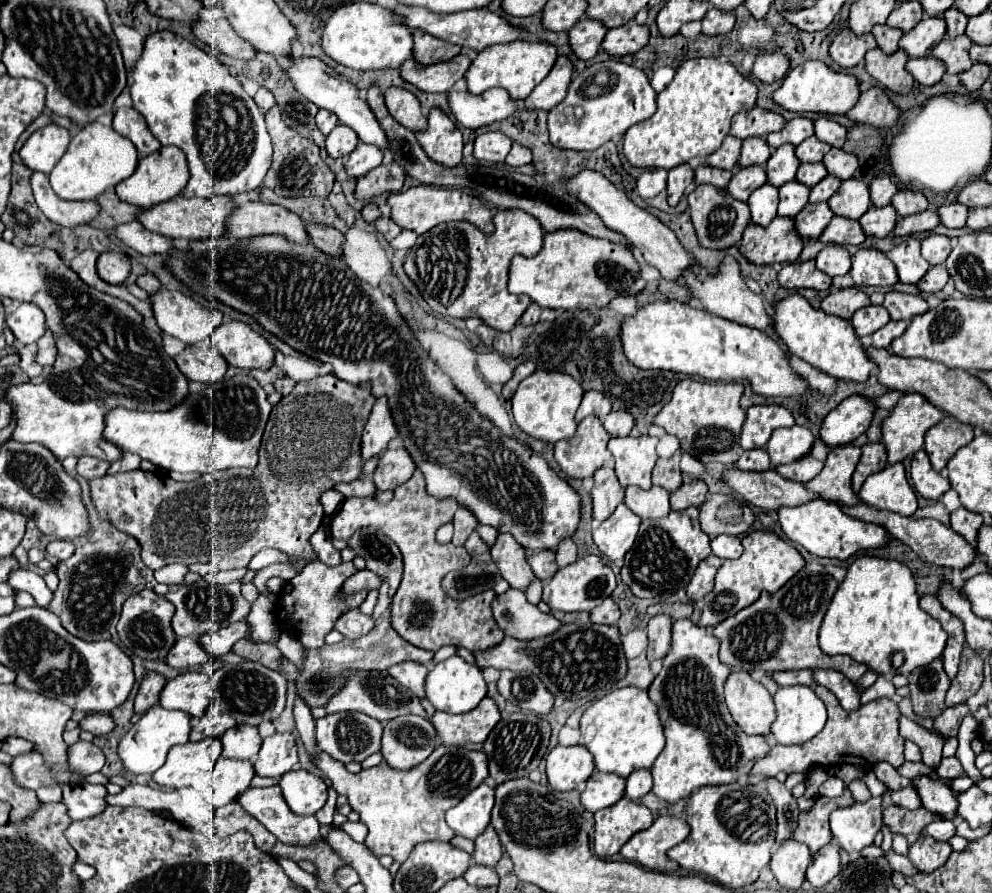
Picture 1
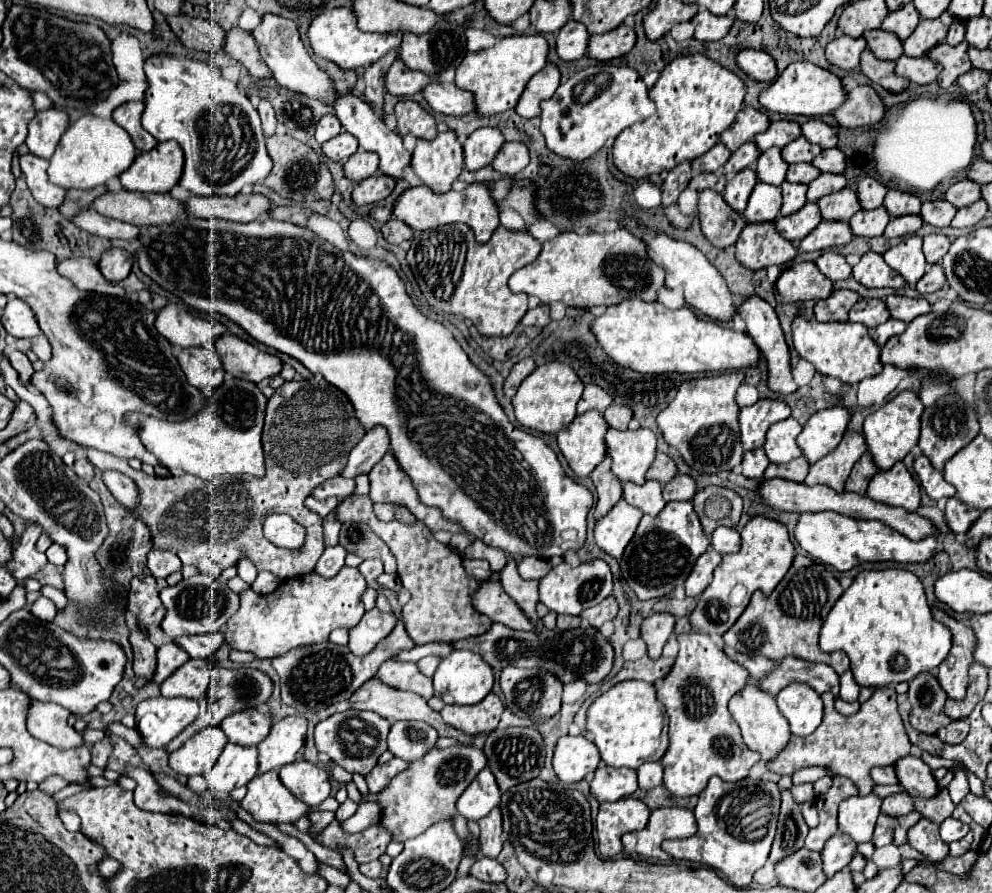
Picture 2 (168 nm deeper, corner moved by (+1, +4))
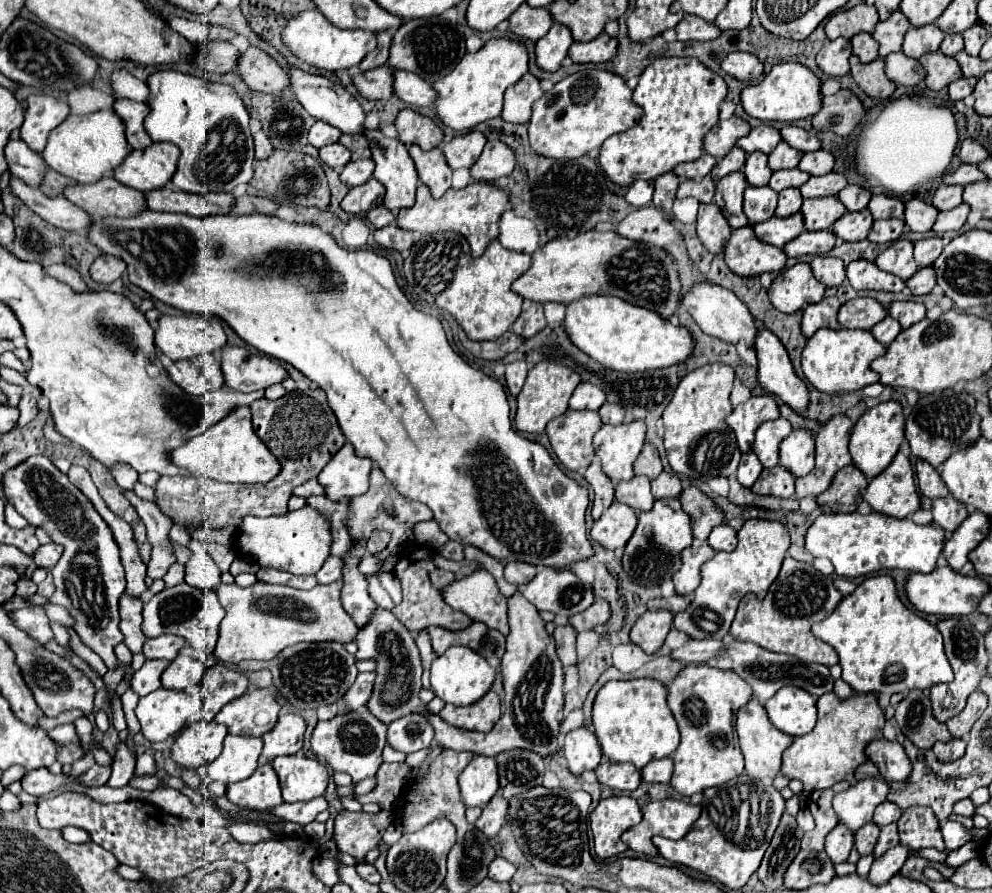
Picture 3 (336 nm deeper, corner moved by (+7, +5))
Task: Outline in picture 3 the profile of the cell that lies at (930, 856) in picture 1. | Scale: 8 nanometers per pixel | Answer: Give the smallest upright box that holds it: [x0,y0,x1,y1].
[897,807,945,851]

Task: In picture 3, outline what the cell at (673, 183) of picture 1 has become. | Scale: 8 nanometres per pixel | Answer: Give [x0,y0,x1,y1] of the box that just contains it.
[653,171,681,211]

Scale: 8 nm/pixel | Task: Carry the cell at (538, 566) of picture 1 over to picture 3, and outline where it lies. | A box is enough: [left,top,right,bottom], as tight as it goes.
[505,561,537,587]

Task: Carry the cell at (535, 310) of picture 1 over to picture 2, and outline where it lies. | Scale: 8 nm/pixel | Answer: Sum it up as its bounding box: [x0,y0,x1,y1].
[521,306,551,328]

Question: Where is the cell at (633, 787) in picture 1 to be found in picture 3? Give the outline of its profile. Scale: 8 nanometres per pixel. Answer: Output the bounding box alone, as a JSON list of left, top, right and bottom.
[641,757,673,783]

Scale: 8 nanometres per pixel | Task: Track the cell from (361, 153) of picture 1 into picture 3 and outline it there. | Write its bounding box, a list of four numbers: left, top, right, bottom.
[341,159,373,187]

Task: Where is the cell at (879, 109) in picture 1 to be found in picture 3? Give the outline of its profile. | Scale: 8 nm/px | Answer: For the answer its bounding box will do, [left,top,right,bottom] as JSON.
[813,89,865,135]

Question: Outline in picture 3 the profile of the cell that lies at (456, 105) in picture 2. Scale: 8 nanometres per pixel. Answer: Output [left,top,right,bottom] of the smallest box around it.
[395,71,439,107]

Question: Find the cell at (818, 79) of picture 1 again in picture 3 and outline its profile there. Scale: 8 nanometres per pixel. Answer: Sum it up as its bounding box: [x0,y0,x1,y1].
[741,63,823,121]

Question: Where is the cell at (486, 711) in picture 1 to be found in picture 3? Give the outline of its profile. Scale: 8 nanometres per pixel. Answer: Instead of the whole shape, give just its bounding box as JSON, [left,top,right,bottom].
[439,691,501,733]

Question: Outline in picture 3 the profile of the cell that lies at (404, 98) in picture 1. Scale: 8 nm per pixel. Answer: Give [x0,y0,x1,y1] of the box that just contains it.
[395,109,443,151]

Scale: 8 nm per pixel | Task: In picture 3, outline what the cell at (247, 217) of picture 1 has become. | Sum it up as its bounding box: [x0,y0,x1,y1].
[145,185,235,217]

